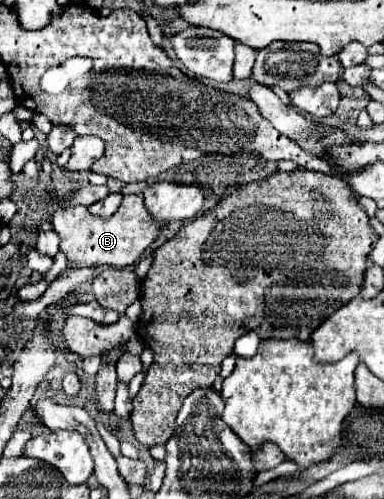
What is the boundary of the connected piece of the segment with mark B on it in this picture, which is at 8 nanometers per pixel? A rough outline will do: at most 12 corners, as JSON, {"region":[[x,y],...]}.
{"region":[[142,195],[52,215],[68,267],[132,265],[158,237]]}

